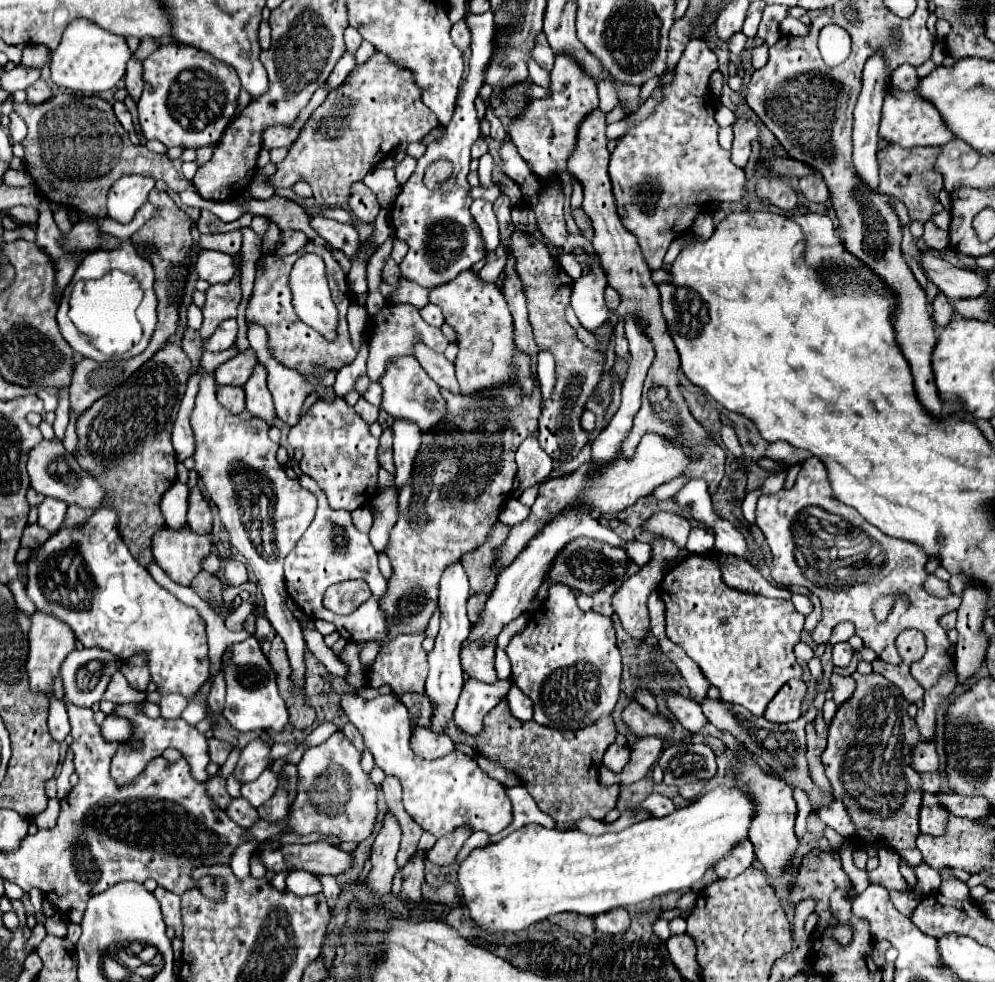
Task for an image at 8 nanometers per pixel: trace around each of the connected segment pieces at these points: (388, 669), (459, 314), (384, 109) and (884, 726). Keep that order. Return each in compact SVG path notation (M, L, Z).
M398 636L398 640L380 648L378 658L368 676L368 684L380 686L390 684L394 694L404 692L424 692L426 670L426 650L422 648L424 636Z
M466 270L454 280L430 288L428 298L442 308L446 322L456 330L460 352L454 366L462 394L474 394L504 384L516 384L522 394L534 392L536 378L532 374L530 356L514 344L512 316L496 284L482 284L472 270Z
M374 52L312 112L270 182L276 188L306 182L312 186L318 204L348 204L354 182L360 182L374 170L398 148L398 144L422 142L436 126L438 120L434 112L424 106L422 88L416 84L414 74L390 60L384 52Z
M852 674L856 680L854 694L838 706L836 716L830 722L828 732L828 746L822 754L822 764L826 768L826 776L832 784L834 798L840 800L852 822L854 822L854 836L848 838L852 846L890 846L894 852L900 854L904 862L916 866L922 862L922 854L916 848L918 836L918 820L920 820L920 806L922 806L922 778L912 768L912 748L922 740L918 732L918 724L914 718L908 716L908 700L902 696L900 688L886 680L882 674Z

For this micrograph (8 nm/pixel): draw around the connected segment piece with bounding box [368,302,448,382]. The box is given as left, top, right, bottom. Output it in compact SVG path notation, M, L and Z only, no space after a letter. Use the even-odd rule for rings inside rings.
M386 302L370 318L370 328L368 328L368 378L372 382L380 382L380 378L386 372L388 362L392 362L394 358L406 356L406 354L414 354L414 348L416 348L418 342L426 344L432 352L438 352L438 354L442 354L448 346L448 340L444 338L440 328L426 324L422 320L422 316L418 314L418 308L414 308L412 304Z

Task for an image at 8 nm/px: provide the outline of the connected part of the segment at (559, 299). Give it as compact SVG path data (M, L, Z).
M515 230L510 248L518 260L518 274L522 276L524 294L528 300L528 314L530 314L528 320L534 330L534 340L538 348L550 350L554 354L556 378L558 378L554 392L540 416L540 444L542 448L546 448L546 452L550 452L552 458L560 462L568 462L576 458L576 454L588 444L588 436L580 426L580 414L584 410L588 396L592 394L594 386L600 380L604 368L604 352L590 350L576 338L574 328L568 324L564 316L564 308L570 302L572 278L558 268L544 242L529 244L527 239L529 239L528 233Z

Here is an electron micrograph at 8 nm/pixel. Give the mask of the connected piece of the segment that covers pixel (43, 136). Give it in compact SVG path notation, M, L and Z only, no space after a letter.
M56 94L40 106L14 104L14 110L28 126L28 136L22 142L26 148L26 170L36 180L38 194L50 202L90 216L108 216L108 190L124 174L164 180L174 192L182 192L190 184L178 176L166 154L154 154L142 144L134 146L128 132L118 124L112 104L98 96Z

